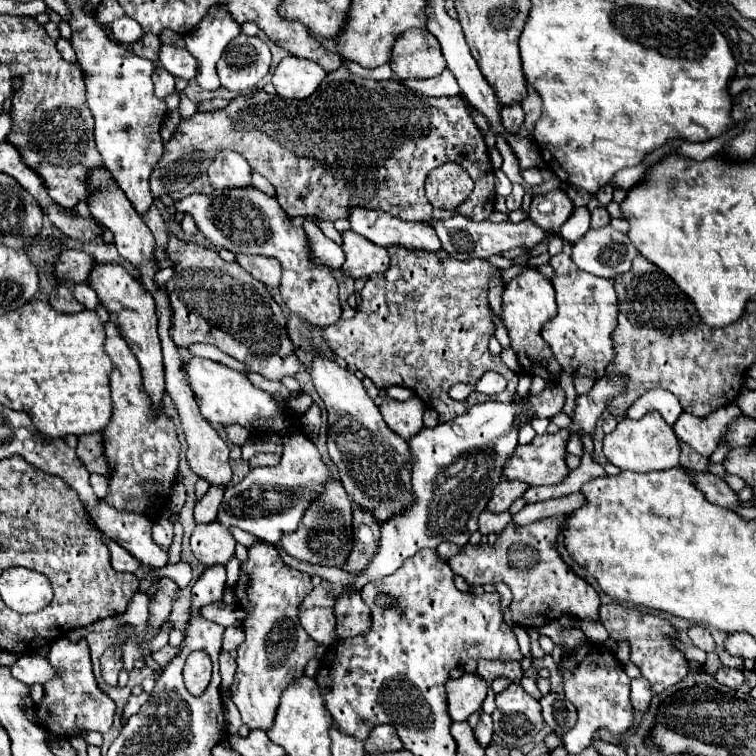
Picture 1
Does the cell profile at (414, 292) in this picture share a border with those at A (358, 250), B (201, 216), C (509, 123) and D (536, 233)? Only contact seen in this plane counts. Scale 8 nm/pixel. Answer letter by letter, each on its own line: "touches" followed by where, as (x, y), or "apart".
A: touches (388, 263)
B: touches (333, 323)
C: apart
D: touches (458, 258)

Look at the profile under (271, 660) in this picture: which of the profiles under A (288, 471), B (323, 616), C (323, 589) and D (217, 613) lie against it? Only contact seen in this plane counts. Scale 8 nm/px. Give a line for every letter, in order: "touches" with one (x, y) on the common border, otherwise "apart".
A: touches (268, 542)
B: touches (305, 630)
C: touches (304, 598)
D: touches (242, 611)

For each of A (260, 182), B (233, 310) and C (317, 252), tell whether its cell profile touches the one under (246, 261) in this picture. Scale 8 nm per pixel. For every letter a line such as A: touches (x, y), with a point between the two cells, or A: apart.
A: apart
B: touches (251, 275)
C: apart

